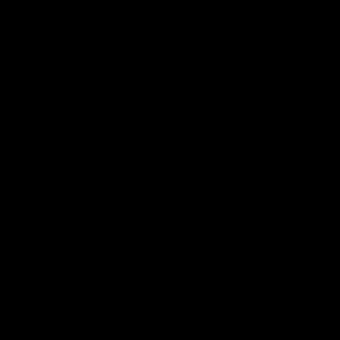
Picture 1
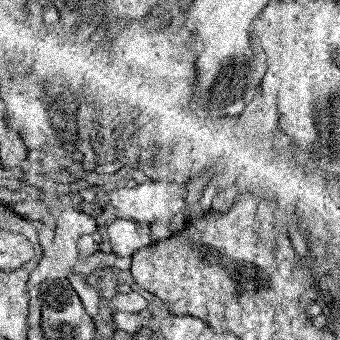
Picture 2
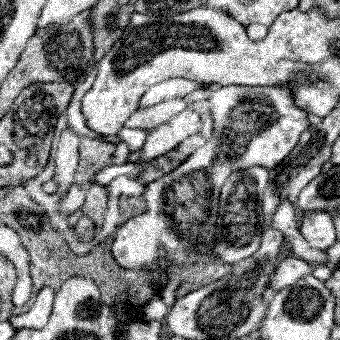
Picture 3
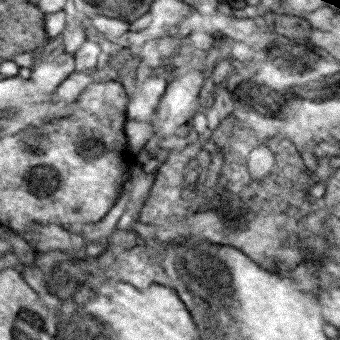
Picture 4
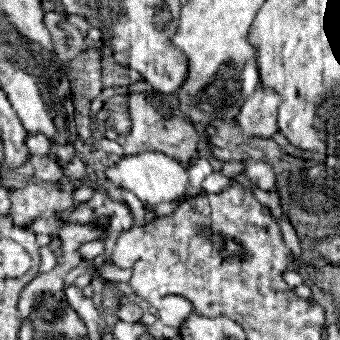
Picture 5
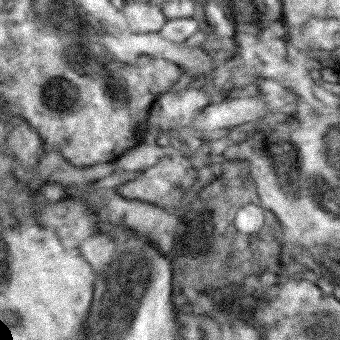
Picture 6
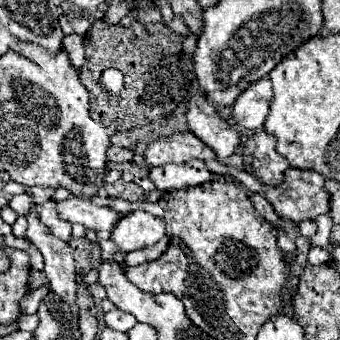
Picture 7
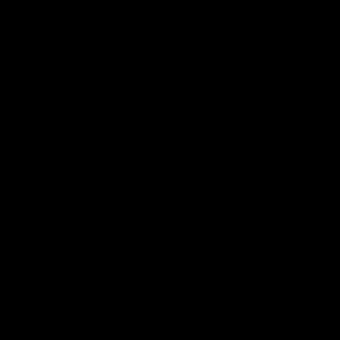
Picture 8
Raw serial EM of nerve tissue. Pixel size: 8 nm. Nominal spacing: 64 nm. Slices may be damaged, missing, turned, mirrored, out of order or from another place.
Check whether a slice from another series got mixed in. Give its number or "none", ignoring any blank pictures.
3

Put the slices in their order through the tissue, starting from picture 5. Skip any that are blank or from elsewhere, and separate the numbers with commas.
5, 2, 4, 6, 7

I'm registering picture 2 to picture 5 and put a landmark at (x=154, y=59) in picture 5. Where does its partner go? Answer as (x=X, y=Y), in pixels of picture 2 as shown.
(x=151, y=62)

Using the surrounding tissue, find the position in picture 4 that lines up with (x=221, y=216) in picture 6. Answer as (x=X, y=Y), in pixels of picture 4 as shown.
(x=237, y=185)

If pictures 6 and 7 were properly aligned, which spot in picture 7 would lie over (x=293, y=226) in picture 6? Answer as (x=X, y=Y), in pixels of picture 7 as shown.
(x=63, y=63)

